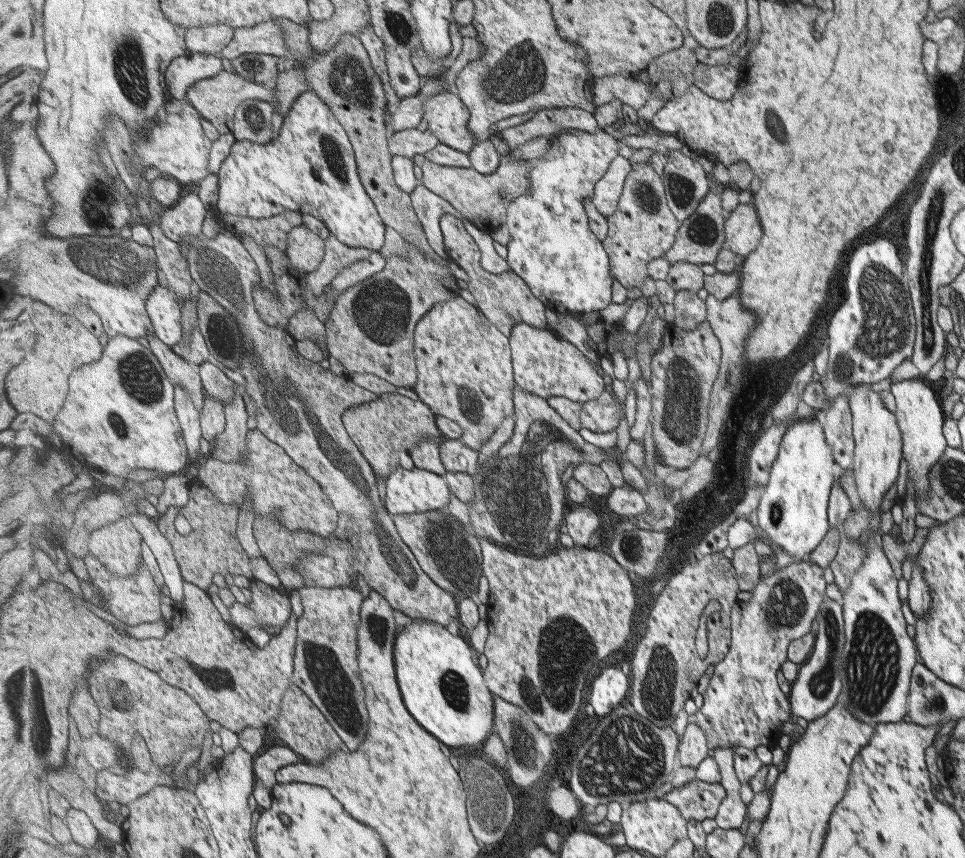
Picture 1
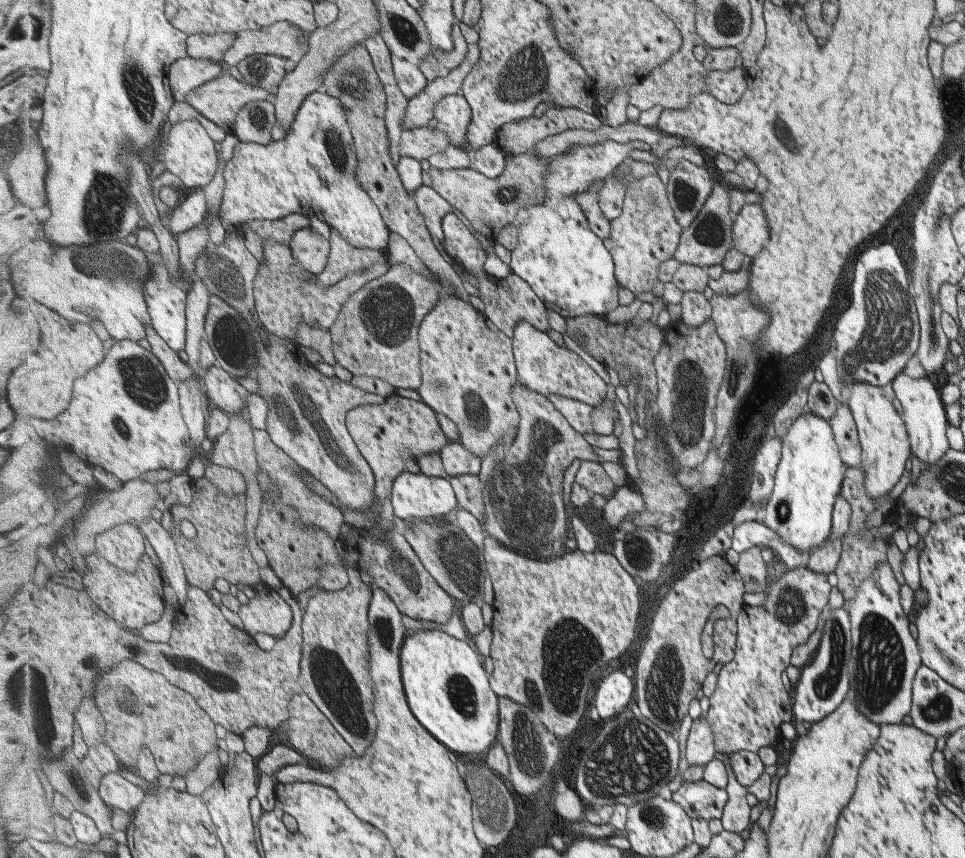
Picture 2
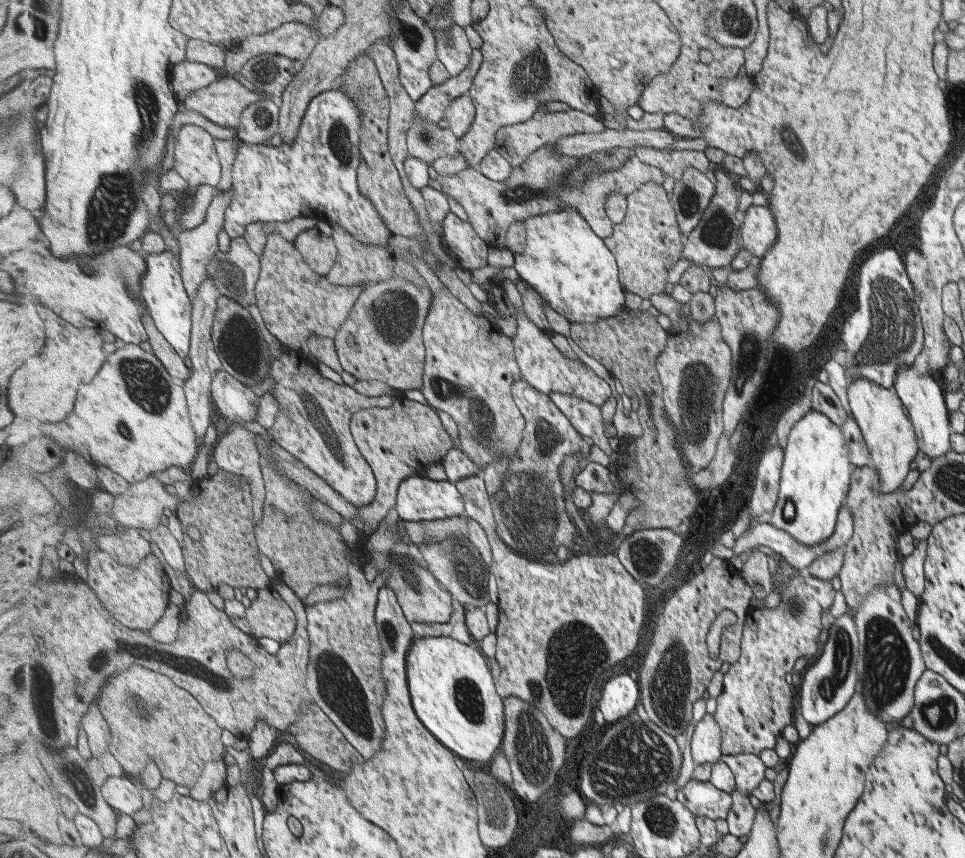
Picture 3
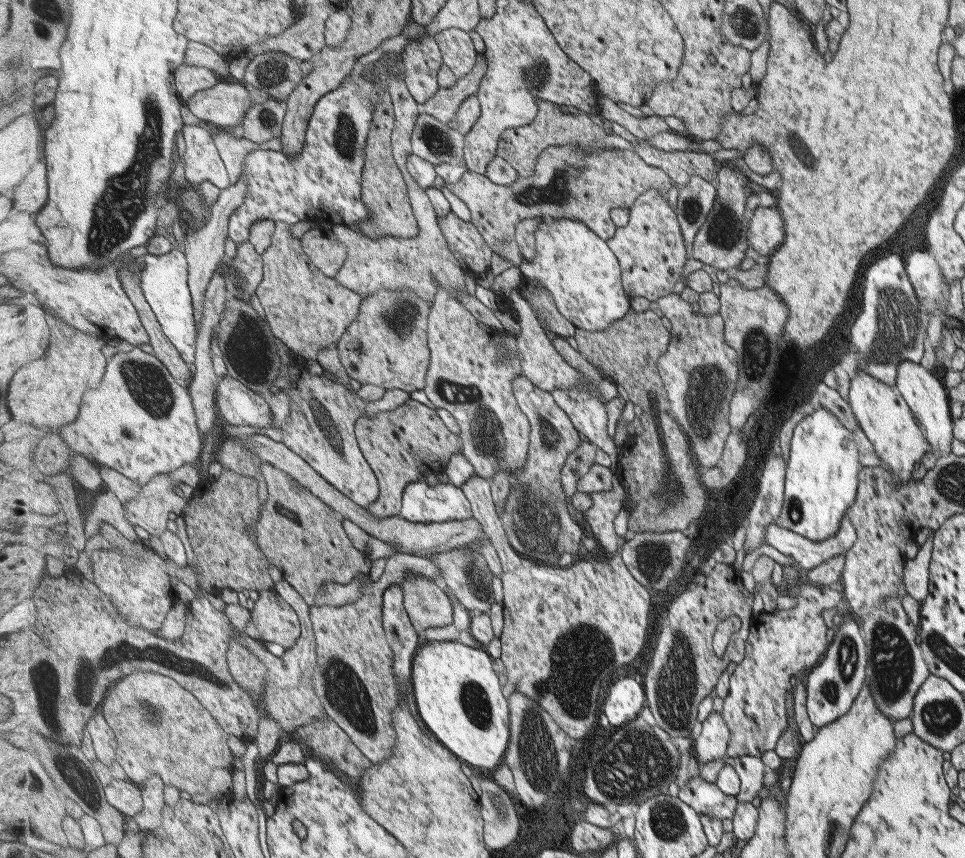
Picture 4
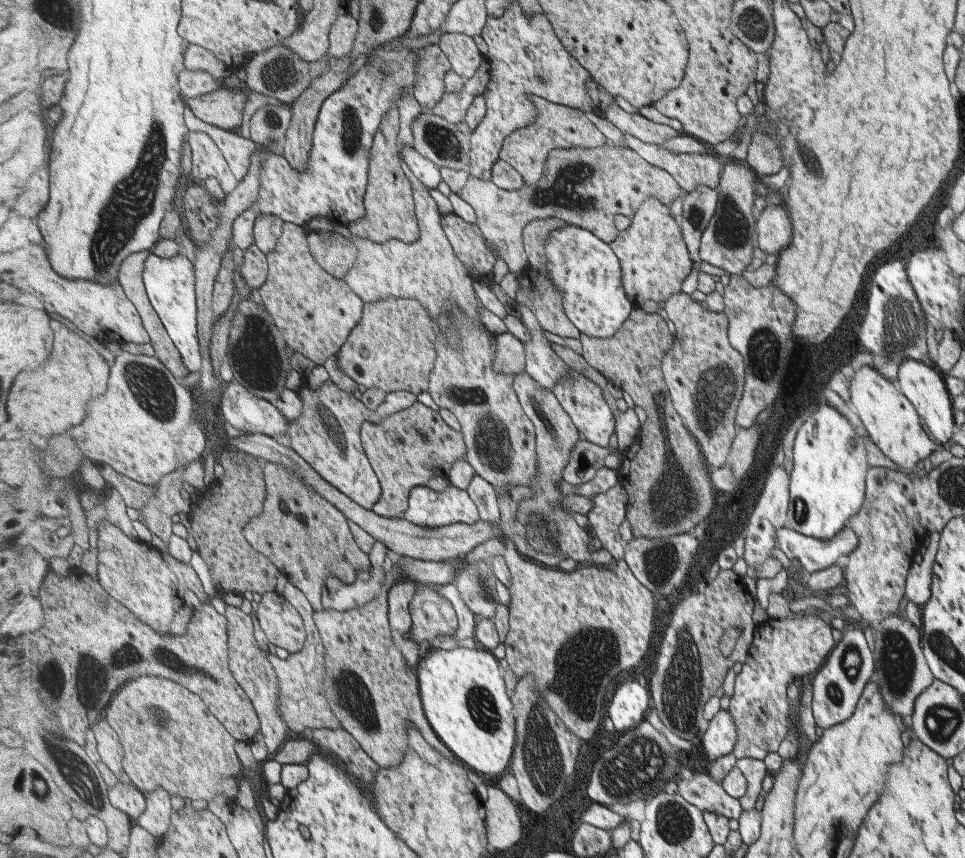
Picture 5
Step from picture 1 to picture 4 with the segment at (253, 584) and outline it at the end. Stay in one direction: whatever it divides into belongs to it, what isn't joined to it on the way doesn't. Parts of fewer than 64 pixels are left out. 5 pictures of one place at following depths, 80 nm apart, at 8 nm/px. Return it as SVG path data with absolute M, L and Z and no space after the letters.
M259 590L253 603L250 621L263 641L274 642L287 650L302 637L298 612L277 591Z

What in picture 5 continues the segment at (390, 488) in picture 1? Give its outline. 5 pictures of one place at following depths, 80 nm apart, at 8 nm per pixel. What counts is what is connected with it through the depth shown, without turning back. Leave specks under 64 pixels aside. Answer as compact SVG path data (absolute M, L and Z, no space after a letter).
M453 485L443 492L428 486L417 486L411 491L409 502L402 518L419 526L439 528L457 522L475 524L482 520L479 507L471 495Z

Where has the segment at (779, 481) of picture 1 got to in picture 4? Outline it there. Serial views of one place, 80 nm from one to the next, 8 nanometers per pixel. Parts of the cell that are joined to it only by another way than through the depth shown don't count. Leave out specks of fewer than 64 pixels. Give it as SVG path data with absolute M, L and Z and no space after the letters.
M823 408L816 409L795 425L789 442L788 461L785 462L782 502L784 508L780 510L780 515L774 521L777 526L812 541L825 540L837 532L840 520L856 500L856 493L859 492L858 474L863 468L859 464L858 452L853 448L851 450L847 448L849 442L851 442L851 432L843 428L839 420Z

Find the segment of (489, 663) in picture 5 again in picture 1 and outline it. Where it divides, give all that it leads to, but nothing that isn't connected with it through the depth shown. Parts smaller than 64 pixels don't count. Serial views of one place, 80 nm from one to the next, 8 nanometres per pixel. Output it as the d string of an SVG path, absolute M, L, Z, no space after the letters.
M421 619L403 626L394 655L403 700L423 728L447 746L479 746L486 742L487 732L493 733L495 700L473 647L441 624Z

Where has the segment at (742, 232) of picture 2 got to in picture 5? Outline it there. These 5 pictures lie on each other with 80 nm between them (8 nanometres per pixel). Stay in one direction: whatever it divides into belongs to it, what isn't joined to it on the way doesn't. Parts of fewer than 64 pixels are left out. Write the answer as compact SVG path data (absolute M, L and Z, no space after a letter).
M767 204L756 219L756 244L767 255L772 255L790 243L792 224L783 204Z

